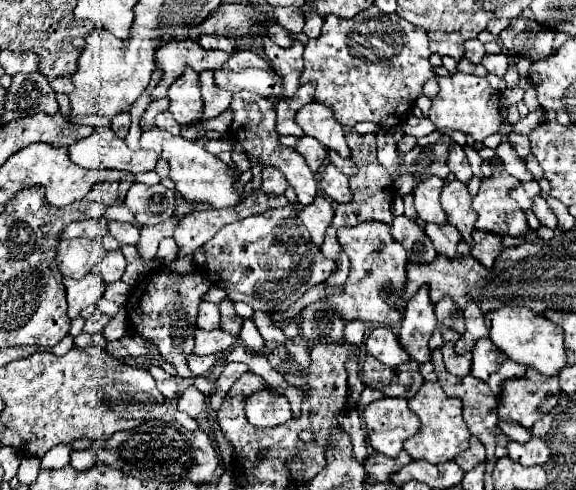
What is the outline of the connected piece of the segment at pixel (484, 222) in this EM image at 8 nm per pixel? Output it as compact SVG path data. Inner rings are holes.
M493 157L491 159L491 169L493 169L493 175L491 177L485 177L481 181L481 189L479 193L473 197L473 209L477 211L477 223L475 227L477 229L483 229L483 231L493 231L493 233L499 233L499 235L511 235L511 237L525 237L525 233L529 231L527 227L527 219L525 219L525 213L517 207L515 200L509 195L511 189L515 189L517 185L521 185L519 179L515 179L513 175L505 173L505 165L499 157Z

